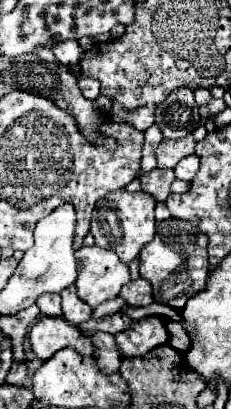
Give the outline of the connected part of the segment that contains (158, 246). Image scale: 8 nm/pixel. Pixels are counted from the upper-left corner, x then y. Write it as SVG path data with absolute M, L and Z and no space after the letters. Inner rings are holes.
M170 217L156 225L156 235L152 243L146 243L146 247L142 247L138 255L140 277L150 281L156 303L164 303L180 311L184 309L190 297L206 289L206 281L210 275L206 247L208 247L206 235L202 235L202 231L198 231L198 227L194 227L192 223Z

